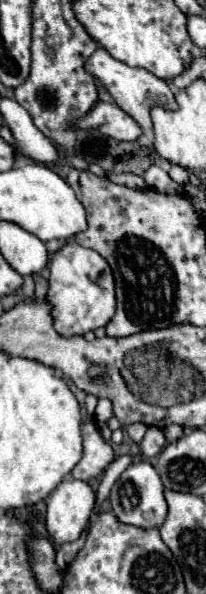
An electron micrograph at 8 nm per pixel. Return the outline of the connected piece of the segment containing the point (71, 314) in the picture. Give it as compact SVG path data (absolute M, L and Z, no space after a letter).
M69 241L53 255L47 281L49 287L45 299L51 305L53 327L61 337L85 335L87 331L105 327L115 315L115 279L109 263L97 251Z

